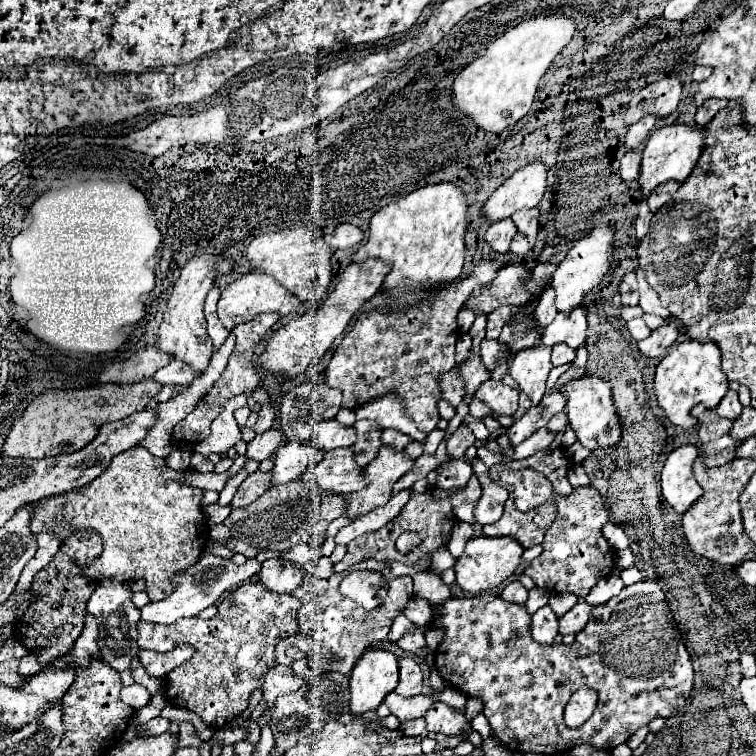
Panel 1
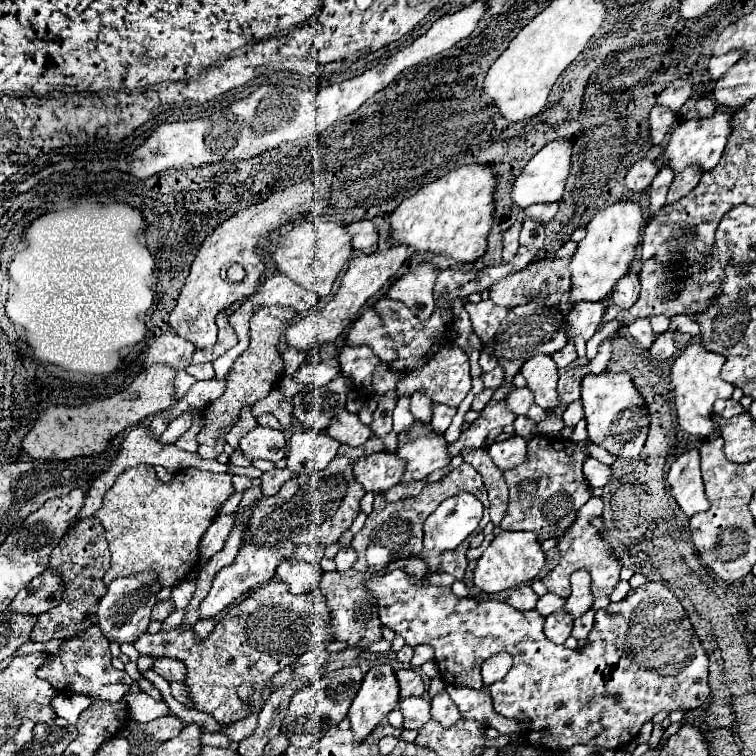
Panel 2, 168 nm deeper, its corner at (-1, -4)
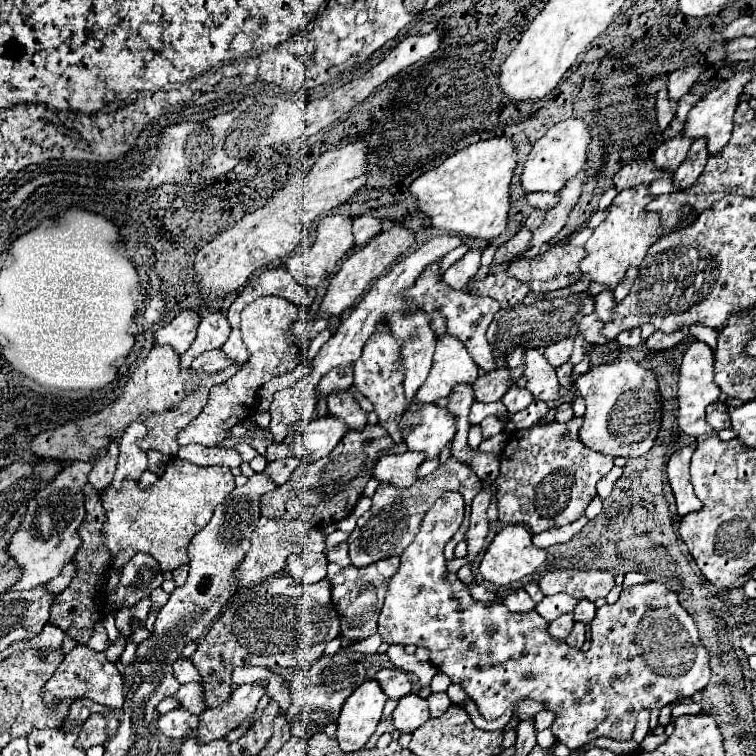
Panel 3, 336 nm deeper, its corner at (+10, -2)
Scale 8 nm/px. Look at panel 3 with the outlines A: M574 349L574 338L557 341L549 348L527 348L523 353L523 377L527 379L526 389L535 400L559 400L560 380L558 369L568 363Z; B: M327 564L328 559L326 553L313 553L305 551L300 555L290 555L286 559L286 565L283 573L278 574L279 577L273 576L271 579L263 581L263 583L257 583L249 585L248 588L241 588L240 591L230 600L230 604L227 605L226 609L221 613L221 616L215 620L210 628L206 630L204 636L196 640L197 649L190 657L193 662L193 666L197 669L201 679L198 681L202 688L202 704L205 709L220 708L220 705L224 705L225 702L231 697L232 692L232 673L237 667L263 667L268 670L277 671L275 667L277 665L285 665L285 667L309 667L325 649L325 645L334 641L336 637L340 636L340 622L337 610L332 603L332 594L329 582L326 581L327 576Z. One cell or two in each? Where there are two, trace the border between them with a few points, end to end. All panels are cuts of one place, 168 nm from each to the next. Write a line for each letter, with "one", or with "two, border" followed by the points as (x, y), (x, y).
A: two, border (543, 350), (542, 355), (544, 358), (557, 370)
B: two, border (283, 573), (286, 573), (298, 583), (312, 583), (322, 578), (325, 579)

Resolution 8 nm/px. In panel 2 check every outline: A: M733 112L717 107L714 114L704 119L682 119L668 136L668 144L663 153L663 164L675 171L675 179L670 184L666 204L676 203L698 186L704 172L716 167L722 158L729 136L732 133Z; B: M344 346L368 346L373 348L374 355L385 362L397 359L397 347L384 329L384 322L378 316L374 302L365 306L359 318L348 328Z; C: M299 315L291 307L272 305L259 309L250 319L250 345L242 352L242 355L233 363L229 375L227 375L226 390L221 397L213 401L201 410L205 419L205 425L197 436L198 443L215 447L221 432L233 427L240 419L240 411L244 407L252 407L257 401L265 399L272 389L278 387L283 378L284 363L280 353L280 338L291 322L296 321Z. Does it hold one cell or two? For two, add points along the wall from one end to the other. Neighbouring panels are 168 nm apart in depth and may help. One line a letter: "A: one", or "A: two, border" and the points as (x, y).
A: two, border (705, 171), (698, 165), (688, 165), (675, 174)
B: one
C: one

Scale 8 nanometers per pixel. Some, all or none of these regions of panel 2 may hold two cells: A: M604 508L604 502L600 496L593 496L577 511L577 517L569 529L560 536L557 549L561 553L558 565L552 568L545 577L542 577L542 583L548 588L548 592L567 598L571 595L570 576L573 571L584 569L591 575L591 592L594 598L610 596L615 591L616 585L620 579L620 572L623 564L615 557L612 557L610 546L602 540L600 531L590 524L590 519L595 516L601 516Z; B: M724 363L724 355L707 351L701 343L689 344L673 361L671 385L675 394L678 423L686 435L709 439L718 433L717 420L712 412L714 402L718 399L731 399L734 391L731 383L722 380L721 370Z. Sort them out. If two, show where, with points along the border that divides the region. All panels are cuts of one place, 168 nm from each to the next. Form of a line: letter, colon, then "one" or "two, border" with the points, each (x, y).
A: one
B: one

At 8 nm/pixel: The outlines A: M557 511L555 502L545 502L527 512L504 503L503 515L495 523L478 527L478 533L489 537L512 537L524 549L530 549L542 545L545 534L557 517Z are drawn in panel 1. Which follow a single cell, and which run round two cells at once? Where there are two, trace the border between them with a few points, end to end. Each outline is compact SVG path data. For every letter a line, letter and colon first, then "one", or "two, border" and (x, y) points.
A: one

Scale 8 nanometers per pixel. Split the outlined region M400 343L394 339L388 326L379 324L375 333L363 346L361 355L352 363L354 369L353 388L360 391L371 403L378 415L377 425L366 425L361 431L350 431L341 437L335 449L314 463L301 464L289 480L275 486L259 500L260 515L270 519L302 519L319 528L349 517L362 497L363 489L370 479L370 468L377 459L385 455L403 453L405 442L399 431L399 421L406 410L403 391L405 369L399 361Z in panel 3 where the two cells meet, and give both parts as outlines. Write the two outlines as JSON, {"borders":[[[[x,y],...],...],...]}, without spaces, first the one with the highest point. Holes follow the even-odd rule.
{"borders":[[[[379,324],[375,333],[369,337],[363,346],[361,355],[352,363],[354,369],[353,388],[360,391],[371,403],[373,412],[378,415],[378,425],[386,429],[394,442],[402,442],[399,431],[399,421],[406,410],[406,400],[403,391],[405,369],[399,361],[400,343],[394,339],[388,326]]],[[[378,424],[366,425],[361,431],[347,430],[329,455],[314,463],[301,464],[291,473],[286,483],[263,494],[259,500],[260,515],[278,520],[299,518],[319,528],[339,522],[352,514],[361,499],[373,463],[385,455],[405,451],[405,442],[394,442],[386,429]]]]}

